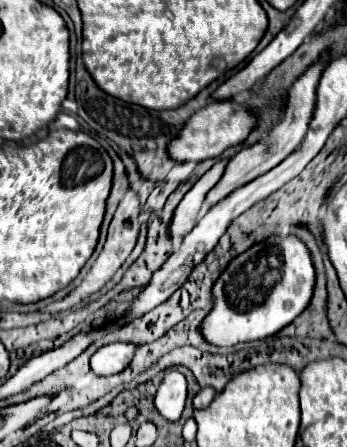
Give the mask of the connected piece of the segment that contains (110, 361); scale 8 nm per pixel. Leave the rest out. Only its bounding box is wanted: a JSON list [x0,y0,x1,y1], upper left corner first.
[91,342,137,376]

